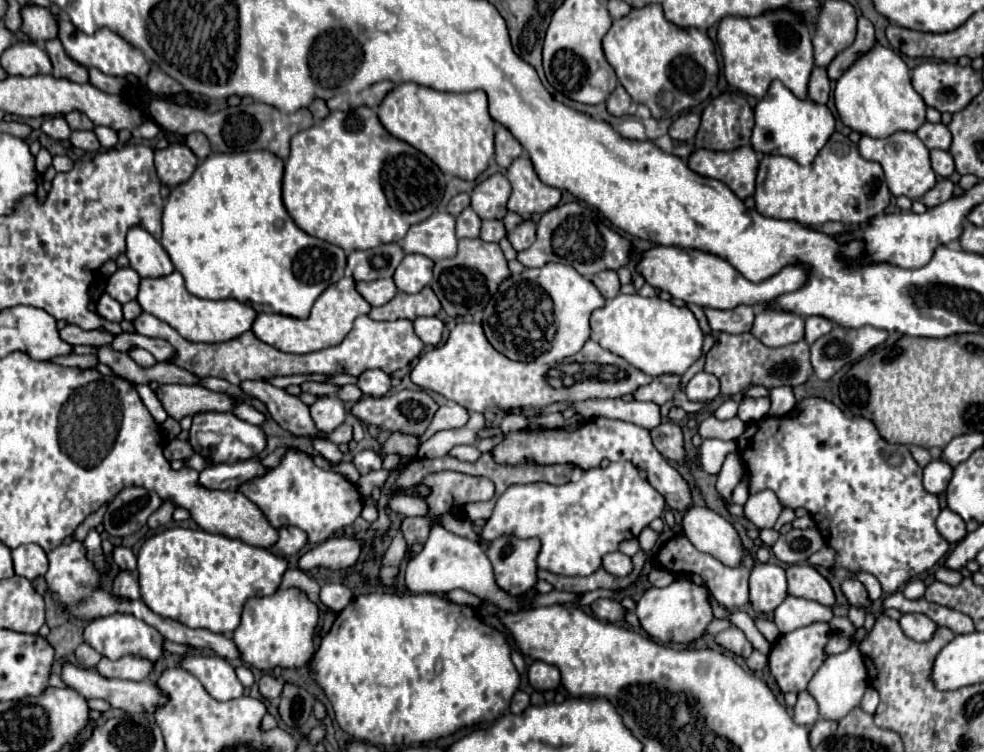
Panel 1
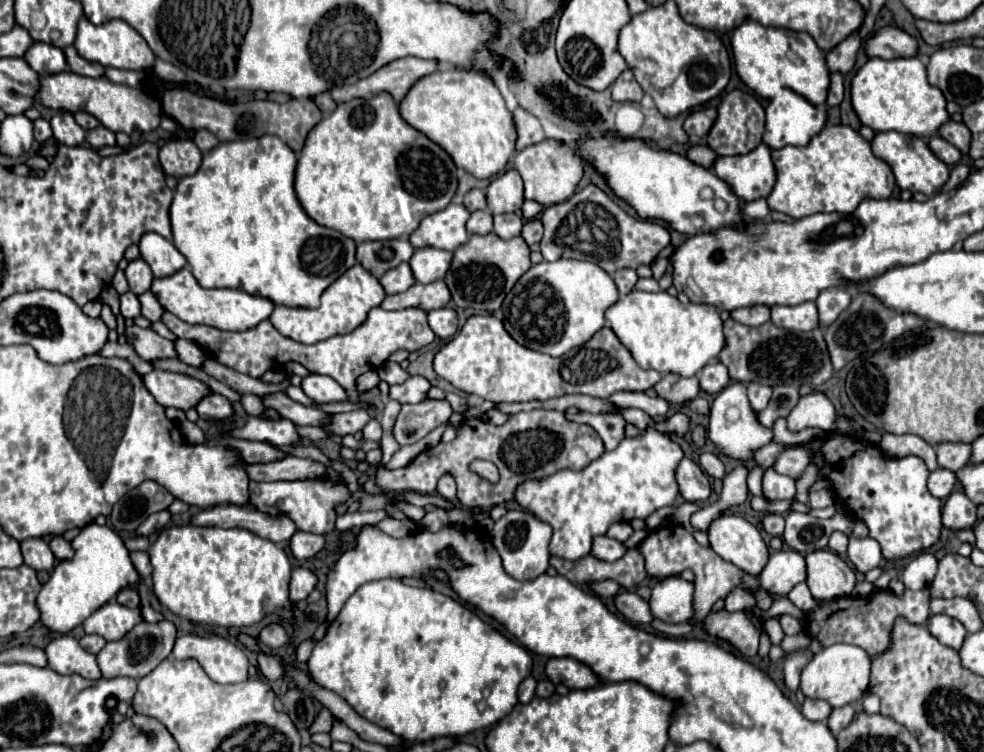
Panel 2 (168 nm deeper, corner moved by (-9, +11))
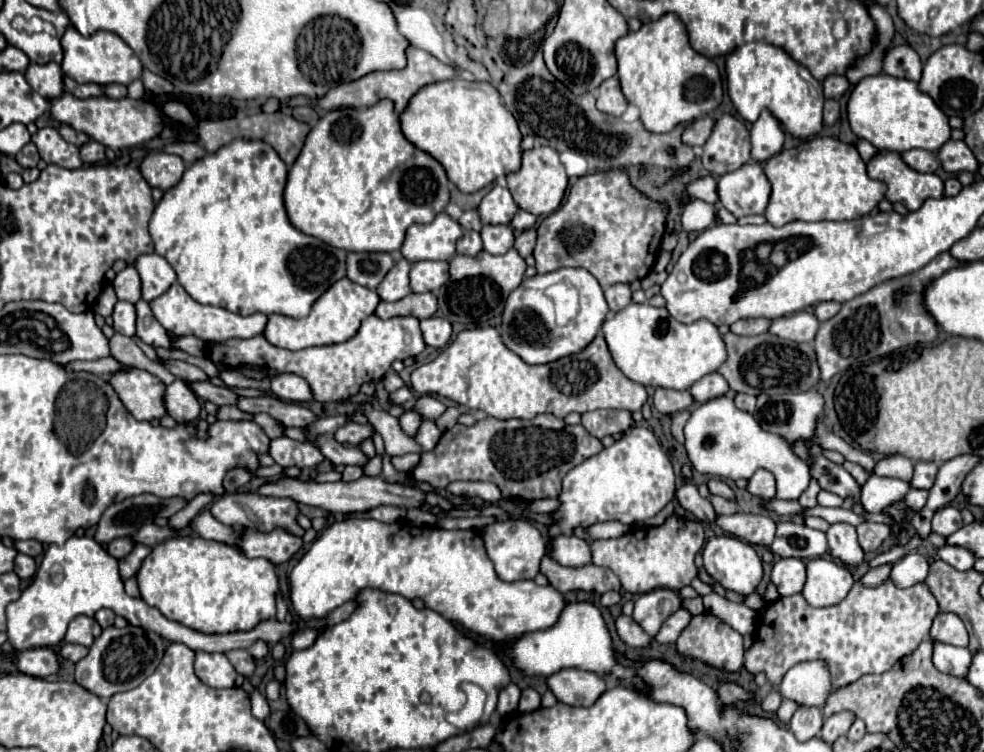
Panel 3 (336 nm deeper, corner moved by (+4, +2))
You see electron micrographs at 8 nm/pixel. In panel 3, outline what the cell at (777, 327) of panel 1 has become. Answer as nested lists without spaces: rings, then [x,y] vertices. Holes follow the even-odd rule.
[[[803,310],[773,320],[769,332],[793,342],[811,342],[817,334],[817,328],[819,328],[819,320],[813,314],[813,310]]]

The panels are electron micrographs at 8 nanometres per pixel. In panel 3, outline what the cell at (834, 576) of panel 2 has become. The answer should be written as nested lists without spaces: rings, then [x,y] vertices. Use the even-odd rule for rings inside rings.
[[[813,558],[807,562],[807,584],[803,596],[811,606],[835,606],[853,586],[853,576],[833,560]]]

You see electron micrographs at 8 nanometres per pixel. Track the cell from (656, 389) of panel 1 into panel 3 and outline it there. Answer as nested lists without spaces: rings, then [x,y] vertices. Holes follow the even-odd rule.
[[[657,388],[655,396],[653,396],[653,404],[659,410],[659,414],[673,414],[679,410],[687,410],[695,404],[693,396],[685,390],[667,390],[667,388]]]

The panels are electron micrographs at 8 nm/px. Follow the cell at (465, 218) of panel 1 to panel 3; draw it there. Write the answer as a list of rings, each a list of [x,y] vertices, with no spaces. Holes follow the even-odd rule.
[[[465,232],[463,238],[457,242],[457,254],[463,254],[463,256],[475,256],[483,250],[483,244],[481,244],[481,236],[479,232]]]

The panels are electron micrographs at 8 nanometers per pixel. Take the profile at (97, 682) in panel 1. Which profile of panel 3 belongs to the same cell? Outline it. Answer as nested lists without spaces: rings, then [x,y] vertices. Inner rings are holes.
[[[29,648],[21,652],[13,652],[13,664],[19,672],[29,676],[45,678],[49,674],[57,674],[59,662],[51,648]]]

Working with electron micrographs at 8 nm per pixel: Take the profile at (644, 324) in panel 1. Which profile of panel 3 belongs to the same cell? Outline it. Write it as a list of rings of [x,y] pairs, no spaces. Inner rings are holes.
[[[631,302],[621,312],[611,314],[603,324],[603,334],[619,370],[643,386],[689,390],[703,376],[717,372],[727,360],[725,342],[715,324],[707,320],[681,324],[665,308],[655,308],[647,302]]]

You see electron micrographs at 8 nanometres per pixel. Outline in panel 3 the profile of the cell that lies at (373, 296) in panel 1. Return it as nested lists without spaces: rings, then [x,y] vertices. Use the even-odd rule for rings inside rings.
[[[403,258],[387,272],[387,278],[383,278],[383,282],[377,286],[377,294],[381,296],[381,300],[395,302],[411,292],[409,270],[411,270],[411,262]]]

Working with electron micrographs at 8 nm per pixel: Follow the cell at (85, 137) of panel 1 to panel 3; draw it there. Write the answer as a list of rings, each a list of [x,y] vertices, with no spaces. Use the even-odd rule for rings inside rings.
[[[91,140],[87,146],[81,146],[79,150],[81,150],[81,160],[85,164],[101,164],[101,162],[105,162],[105,146],[95,142],[95,140]]]

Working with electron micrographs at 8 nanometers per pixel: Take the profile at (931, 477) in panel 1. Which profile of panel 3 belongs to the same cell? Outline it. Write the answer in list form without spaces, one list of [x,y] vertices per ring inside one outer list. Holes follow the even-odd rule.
[[[909,490],[905,494],[905,504],[909,510],[913,512],[919,512],[927,502],[927,490]]]

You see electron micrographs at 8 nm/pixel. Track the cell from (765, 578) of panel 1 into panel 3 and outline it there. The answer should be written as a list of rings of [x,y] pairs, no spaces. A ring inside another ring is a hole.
[[[781,558],[773,564],[771,582],[777,586],[781,596],[791,596],[805,586],[805,562],[799,558]]]

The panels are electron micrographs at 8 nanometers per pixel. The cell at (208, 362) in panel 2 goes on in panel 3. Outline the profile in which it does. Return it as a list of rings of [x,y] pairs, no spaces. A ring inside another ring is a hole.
[[[239,398],[237,408],[243,412],[267,412],[285,426],[295,428],[307,428],[317,420],[309,408],[303,408],[295,402],[283,402],[279,398]]]

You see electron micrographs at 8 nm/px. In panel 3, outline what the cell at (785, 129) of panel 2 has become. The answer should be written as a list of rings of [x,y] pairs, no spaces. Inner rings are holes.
[[[763,110],[759,120],[751,126],[751,158],[755,162],[765,162],[781,150],[783,142],[783,126],[767,110]]]

